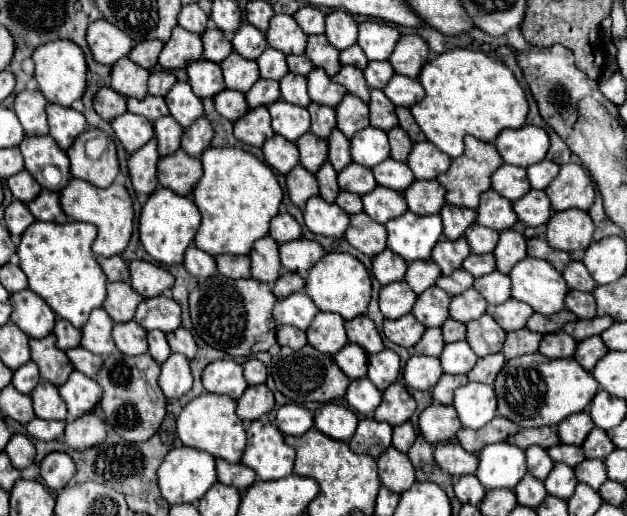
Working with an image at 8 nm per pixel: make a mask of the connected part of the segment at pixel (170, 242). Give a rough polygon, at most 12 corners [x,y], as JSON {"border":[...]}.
{"border":[[156,188],[138,232],[160,264],[182,264],[200,226],[192,198]]}

